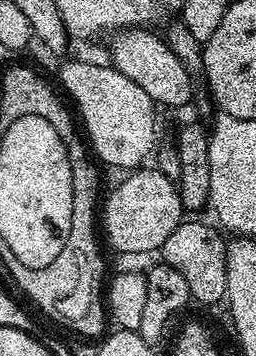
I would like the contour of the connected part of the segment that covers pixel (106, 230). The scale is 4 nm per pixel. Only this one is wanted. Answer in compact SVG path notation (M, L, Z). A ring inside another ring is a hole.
M136 169L128 175L102 203L102 235L116 251L124 255L140 255L143 251L159 252L160 247L178 229L186 210L179 197L177 184L160 171Z

